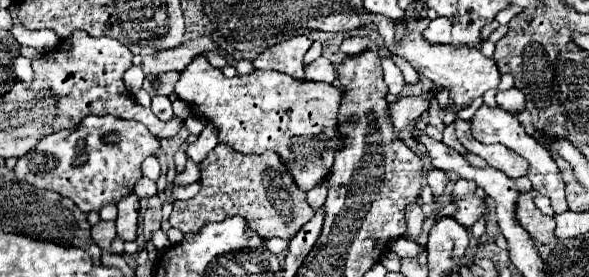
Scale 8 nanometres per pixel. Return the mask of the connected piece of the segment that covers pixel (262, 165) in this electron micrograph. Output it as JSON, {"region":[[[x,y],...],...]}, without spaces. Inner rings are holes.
{"region":[[[219,143],[201,163],[201,191],[193,199],[175,201],[169,223],[183,233],[197,233],[207,223],[219,223],[239,213],[263,239],[279,237],[291,241],[301,225],[313,217],[313,209],[305,197],[307,195],[293,185],[293,179],[285,173],[275,153],[241,155],[233,153],[225,143]],[[231,193],[239,193],[239,201]]]}

